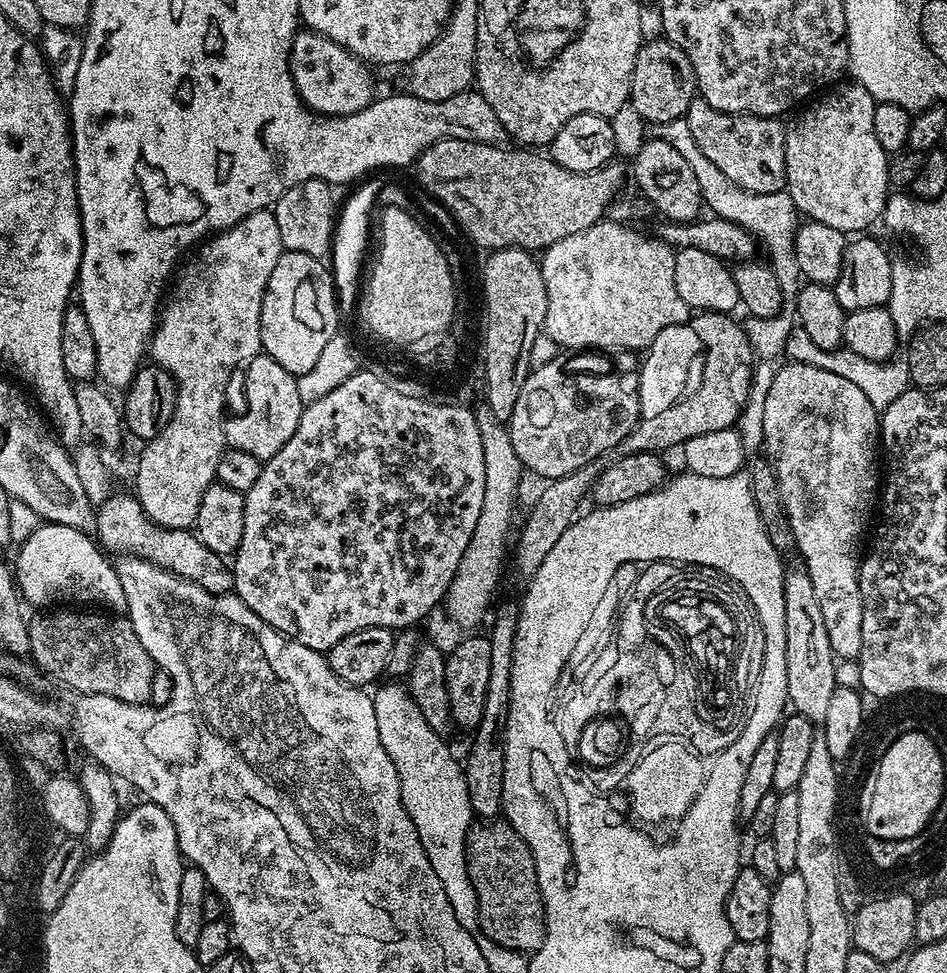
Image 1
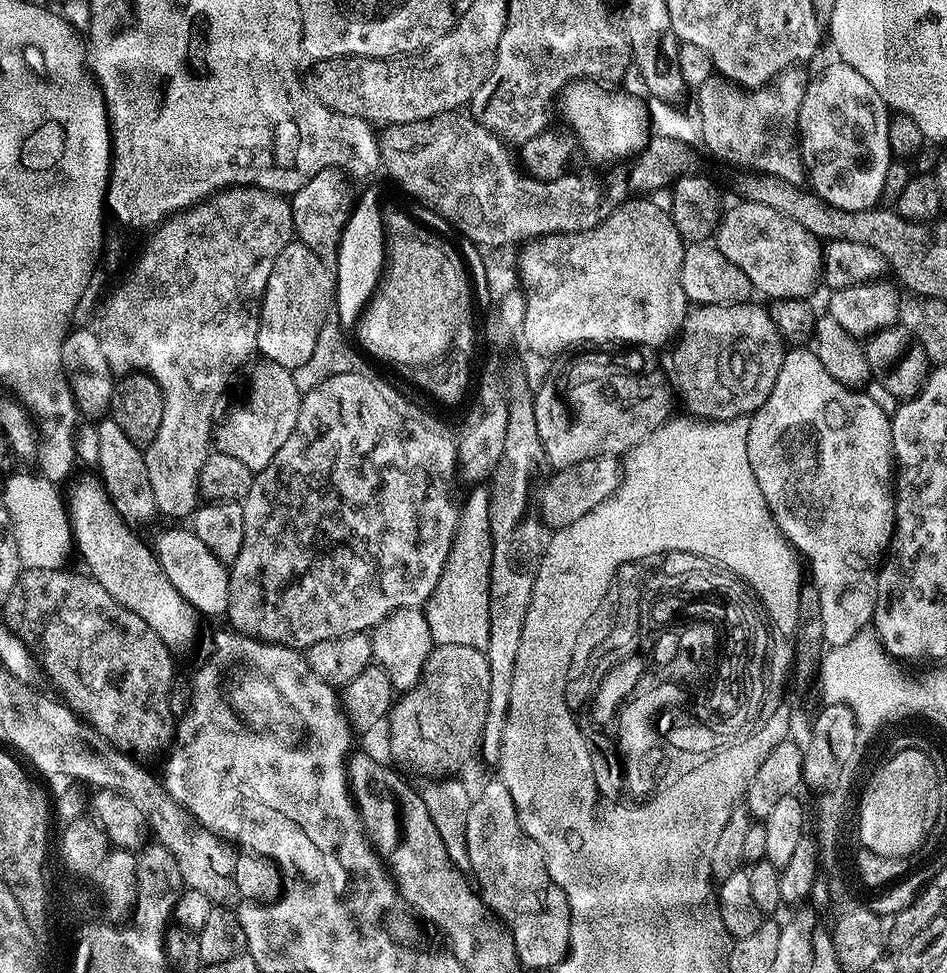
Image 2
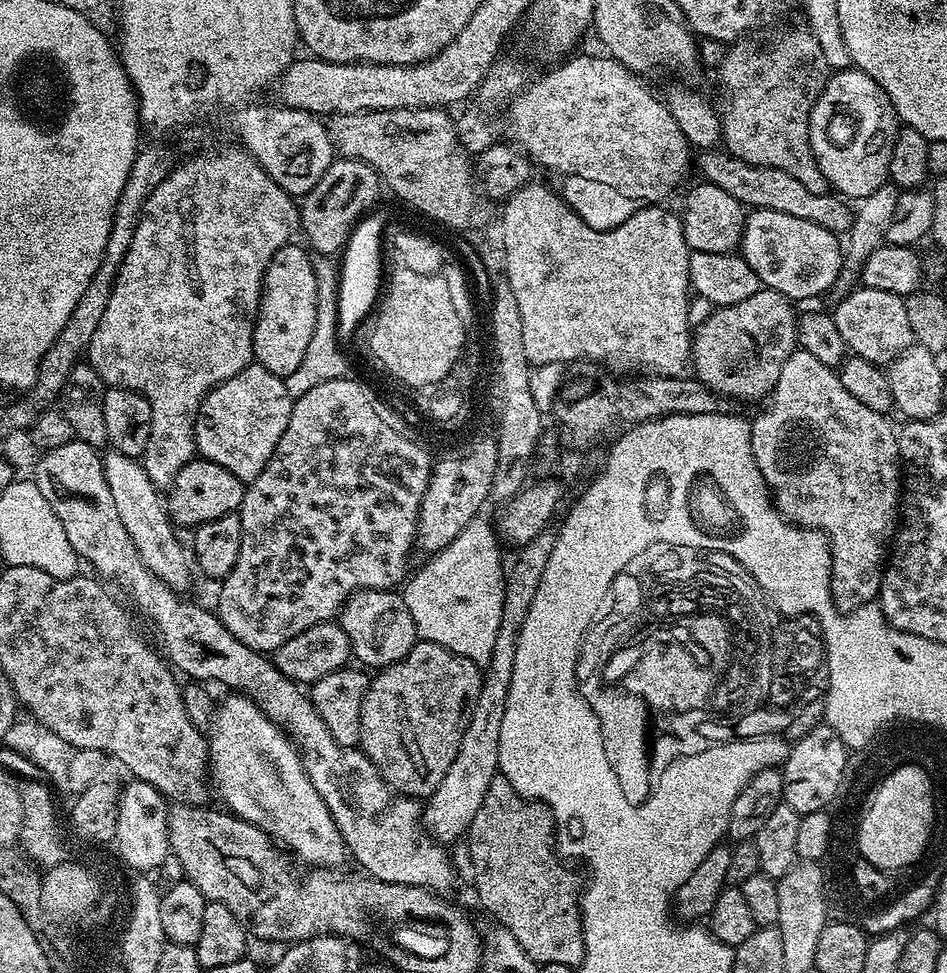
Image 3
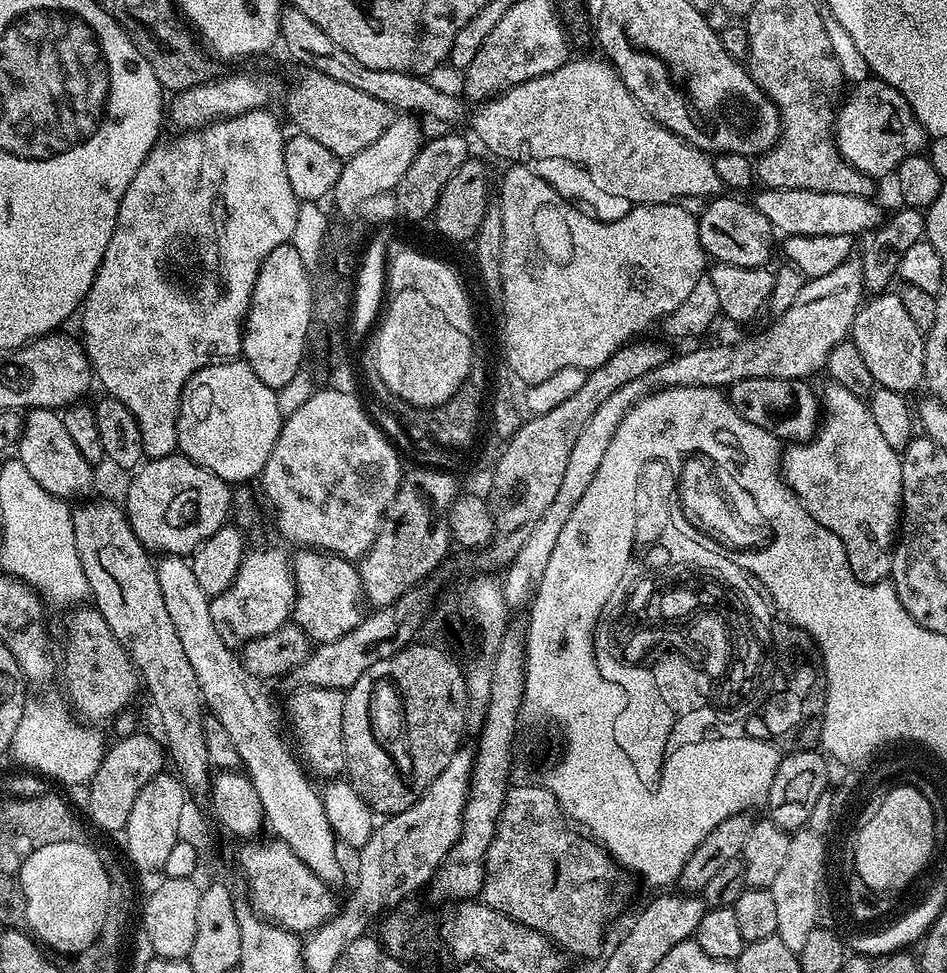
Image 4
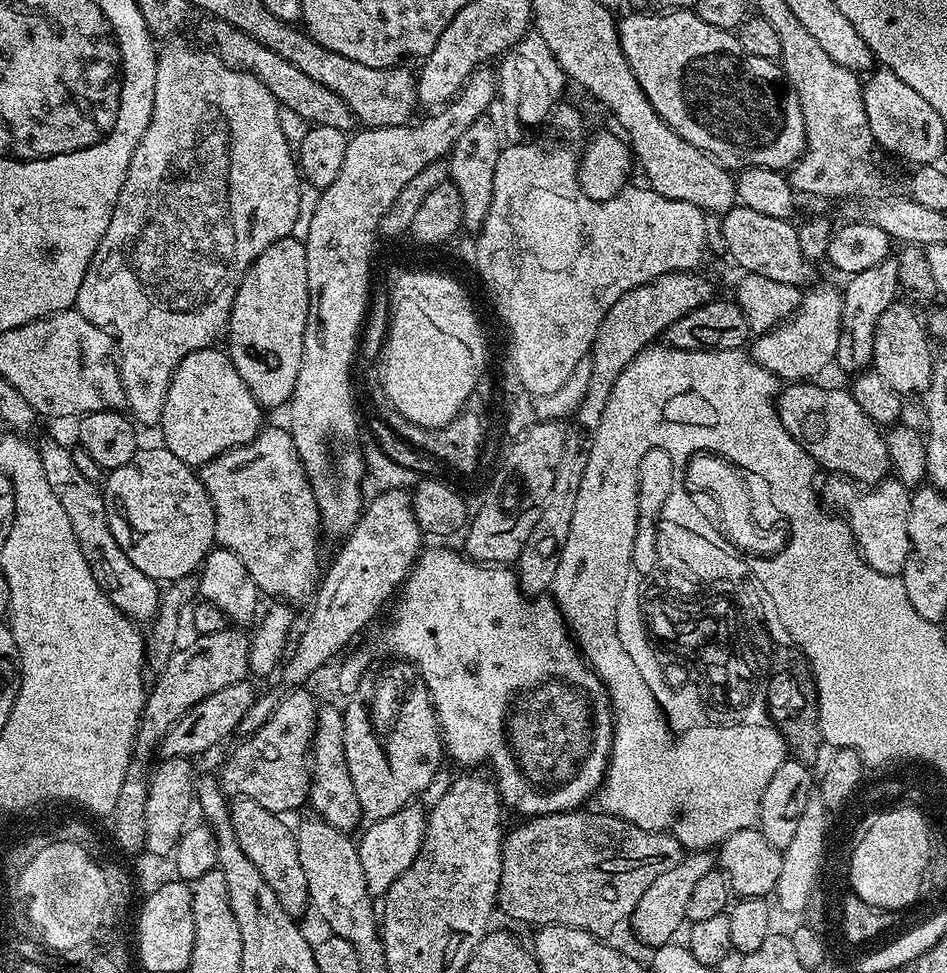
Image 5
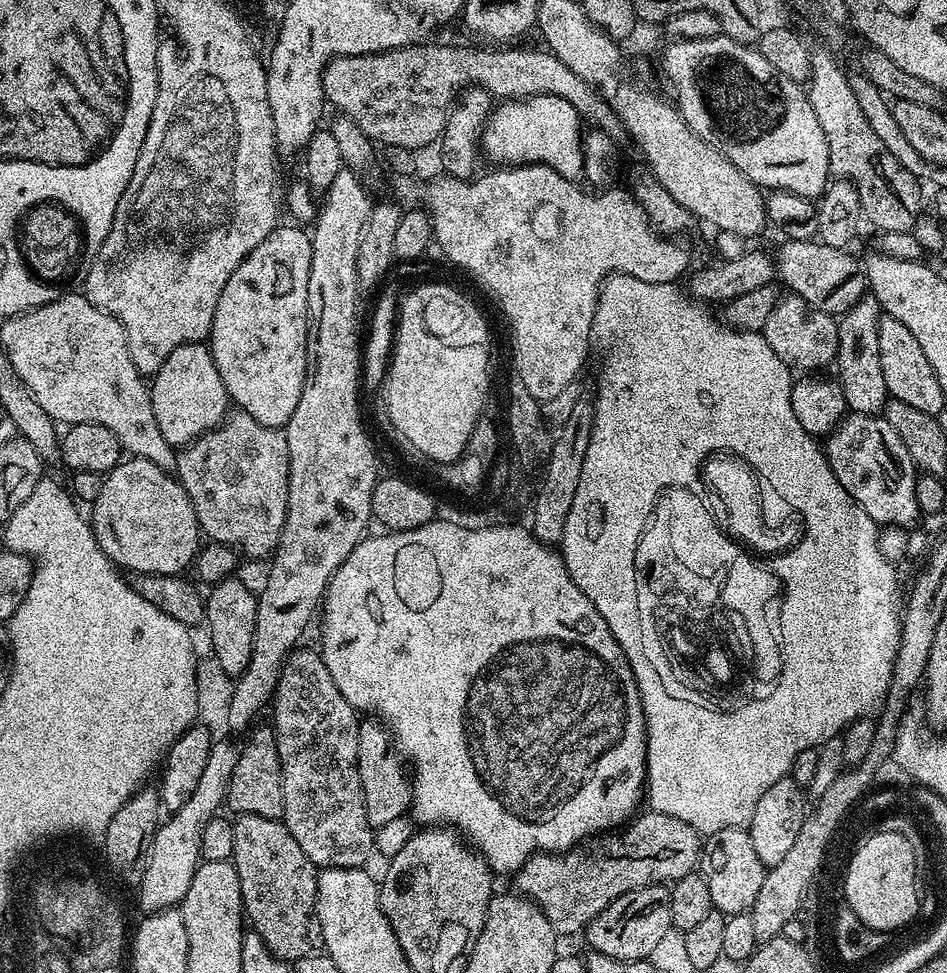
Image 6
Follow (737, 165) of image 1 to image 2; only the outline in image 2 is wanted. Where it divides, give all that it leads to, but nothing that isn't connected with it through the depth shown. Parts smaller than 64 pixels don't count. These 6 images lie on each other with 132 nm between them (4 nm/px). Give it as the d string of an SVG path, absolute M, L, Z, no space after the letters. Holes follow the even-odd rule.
M800 66L790 67L772 83L751 90L713 74L695 93L694 112L701 122L703 147L728 164L741 164L744 170L803 185L806 173L800 153L798 114L810 79L804 71Z

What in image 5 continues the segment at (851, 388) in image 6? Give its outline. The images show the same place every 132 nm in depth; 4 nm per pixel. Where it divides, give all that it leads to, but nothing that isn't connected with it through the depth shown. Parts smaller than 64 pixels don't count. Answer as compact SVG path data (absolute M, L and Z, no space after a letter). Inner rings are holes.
M889 258L878 262L878 266L869 266L858 274L847 277L846 285L842 288L842 316L841 316L841 333L838 336L838 346L835 357L835 367L840 367L847 374L855 374L865 371L871 365L872 355L874 354L874 330L878 326L878 318L886 314L886 310L891 304L897 303L898 289L898 262L894 258Z

